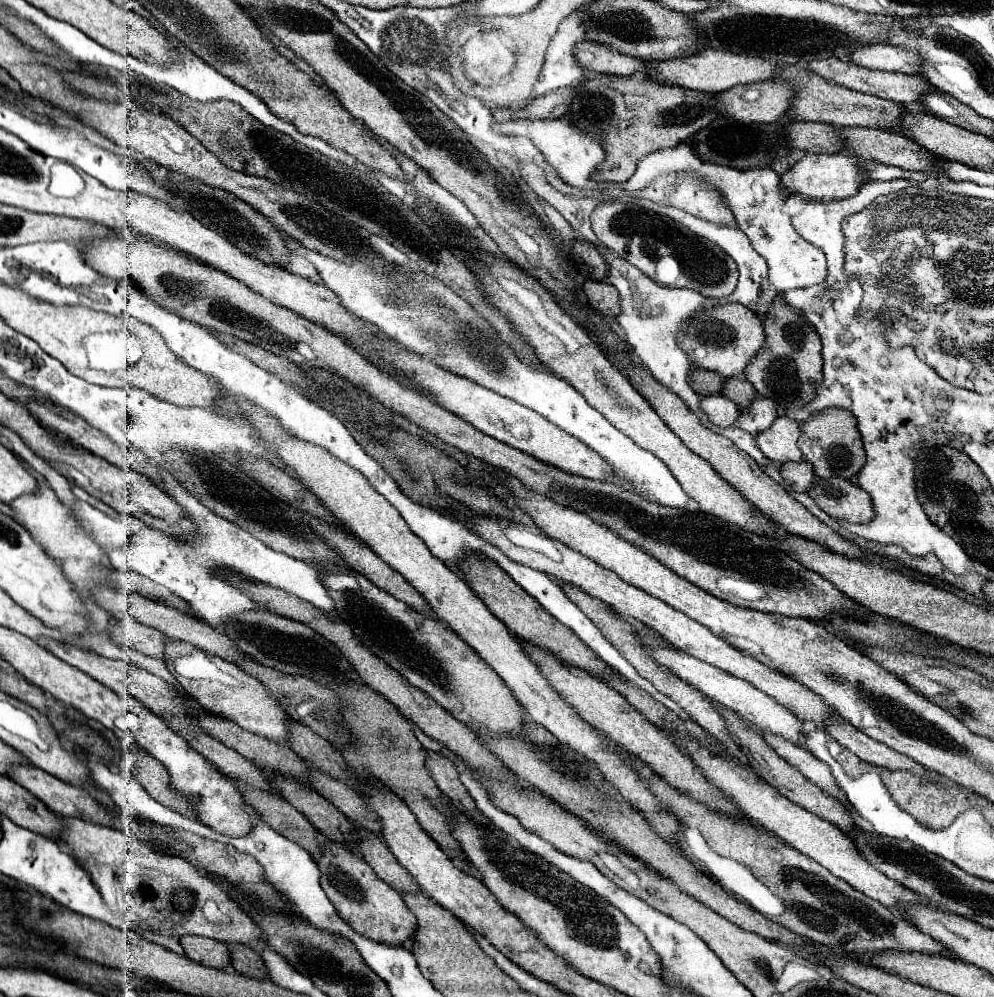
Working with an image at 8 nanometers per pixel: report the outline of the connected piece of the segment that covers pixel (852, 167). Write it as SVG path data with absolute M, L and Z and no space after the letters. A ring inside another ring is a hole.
M806 153L802 161L798 161L788 173L782 175L784 187L790 193L802 193L808 199L846 199L852 197L860 191L862 183L866 181L866 171L860 165L860 159L856 155L844 155L844 153L834 153L834 155L812 155Z

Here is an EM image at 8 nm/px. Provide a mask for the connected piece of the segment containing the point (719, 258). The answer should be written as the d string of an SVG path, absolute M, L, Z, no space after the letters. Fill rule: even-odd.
M608 201L600 203L592 211L592 229L596 237L614 253L618 253L622 259L638 267L642 273L646 273L650 279L654 279L654 265L660 257L672 255L680 263L682 275L680 275L680 287L690 287L694 291L700 291L706 297L728 297L738 283L738 267L724 253L716 243L698 237L682 223L672 221L670 217L662 217L658 213L646 211L634 203L620 203L620 201Z

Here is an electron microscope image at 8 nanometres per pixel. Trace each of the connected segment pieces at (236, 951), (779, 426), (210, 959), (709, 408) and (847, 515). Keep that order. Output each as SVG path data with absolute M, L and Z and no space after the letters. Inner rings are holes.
M234 945L232 947L232 967L236 971L240 971L240 975L248 975L254 979L266 979L266 969L264 969L264 961L260 957L260 953L256 953L254 949L248 949L246 945Z
M776 417L770 429L758 433L756 445L758 449L772 461L802 461L802 453L796 445L800 437L800 427L790 417Z
M182 935L180 943L184 947L186 957L192 961L198 961L206 967L216 967L222 969L230 963L228 957L228 945L208 939L208 937L198 937L198 935Z
M720 393L718 395L706 395L700 399L700 409L708 415L710 423L718 425L718 427L730 427L734 425L736 417L740 415L738 407L730 401L724 399Z
M842 477L820 479L808 491L816 505L830 517L850 523L868 523L874 517L870 495Z

